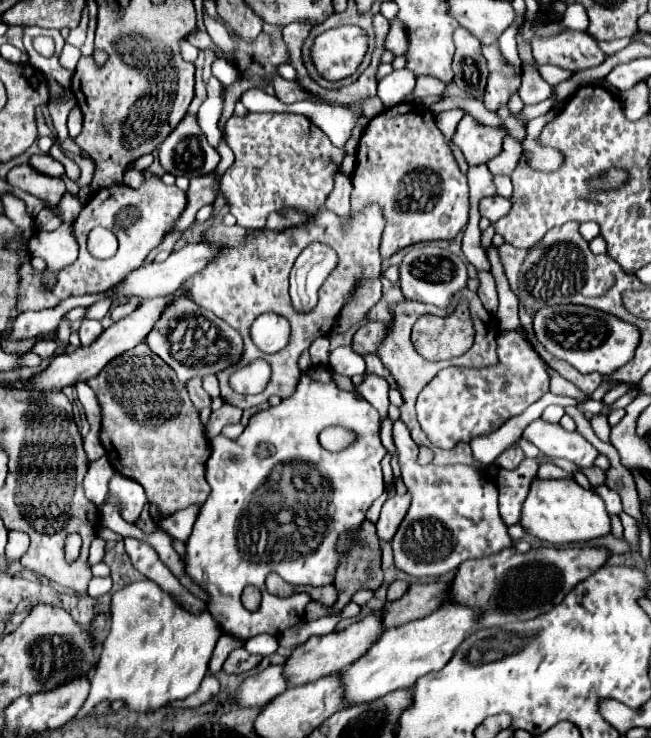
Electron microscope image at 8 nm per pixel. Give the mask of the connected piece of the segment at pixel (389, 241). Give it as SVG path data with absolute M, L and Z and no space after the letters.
M420 102L392 106L370 120L360 138L356 168L350 176L352 212L372 204L382 208L386 228L380 240L382 260L398 250L426 240L454 240L468 224L468 182L434 122L434 114Z

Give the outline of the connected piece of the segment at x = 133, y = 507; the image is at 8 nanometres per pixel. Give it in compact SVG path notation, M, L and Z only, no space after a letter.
M114 474L110 480L110 498L116 498L122 506L122 518L128 522L136 522L140 516L144 504L146 504L146 494L144 488L130 478L124 478L122 474Z

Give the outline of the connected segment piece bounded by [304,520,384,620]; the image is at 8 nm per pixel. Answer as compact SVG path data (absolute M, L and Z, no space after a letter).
M364 520L360 524L360 530L356 530L356 534L340 534L340 542L336 544L336 550L338 554L342 556L340 558L340 564L338 564L338 570L336 570L336 580L334 580L334 586L338 588L338 600L336 600L336 606L328 608L320 602L311 601L306 606L306 620L316 620L316 618L322 618L322 616L328 616L328 614L340 614L342 608L352 602L352 596L362 590L362 588L370 588L370 590L378 590L384 582L384 572L382 572L382 550L380 550L380 540L378 540L378 534L376 534L376 524L370 522L370 520Z

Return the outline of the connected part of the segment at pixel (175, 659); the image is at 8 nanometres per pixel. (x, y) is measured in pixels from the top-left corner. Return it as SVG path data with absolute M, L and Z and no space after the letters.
M150 580L134 582L112 596L110 632L102 642L102 654L90 678L92 690L86 702L122 700L128 710L154 712L174 700L184 700L200 688L220 626L204 612L194 616L182 610L172 596Z

